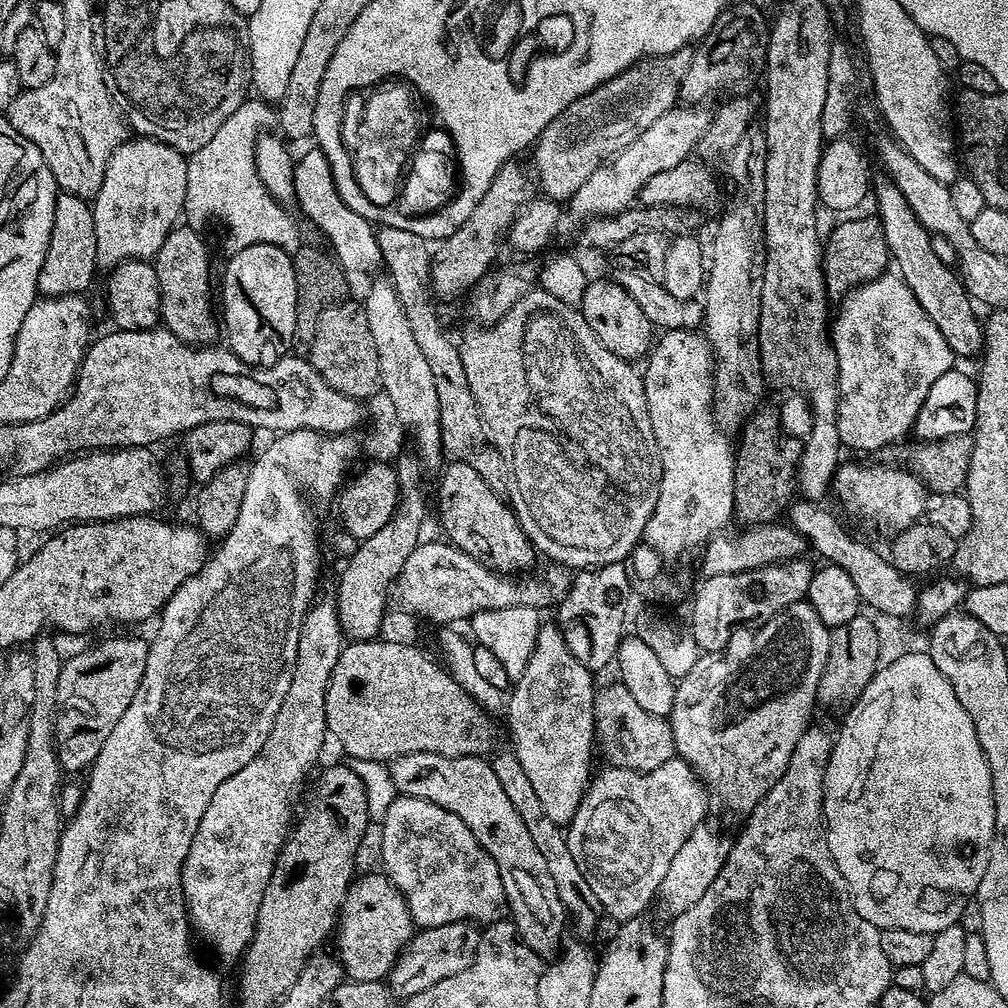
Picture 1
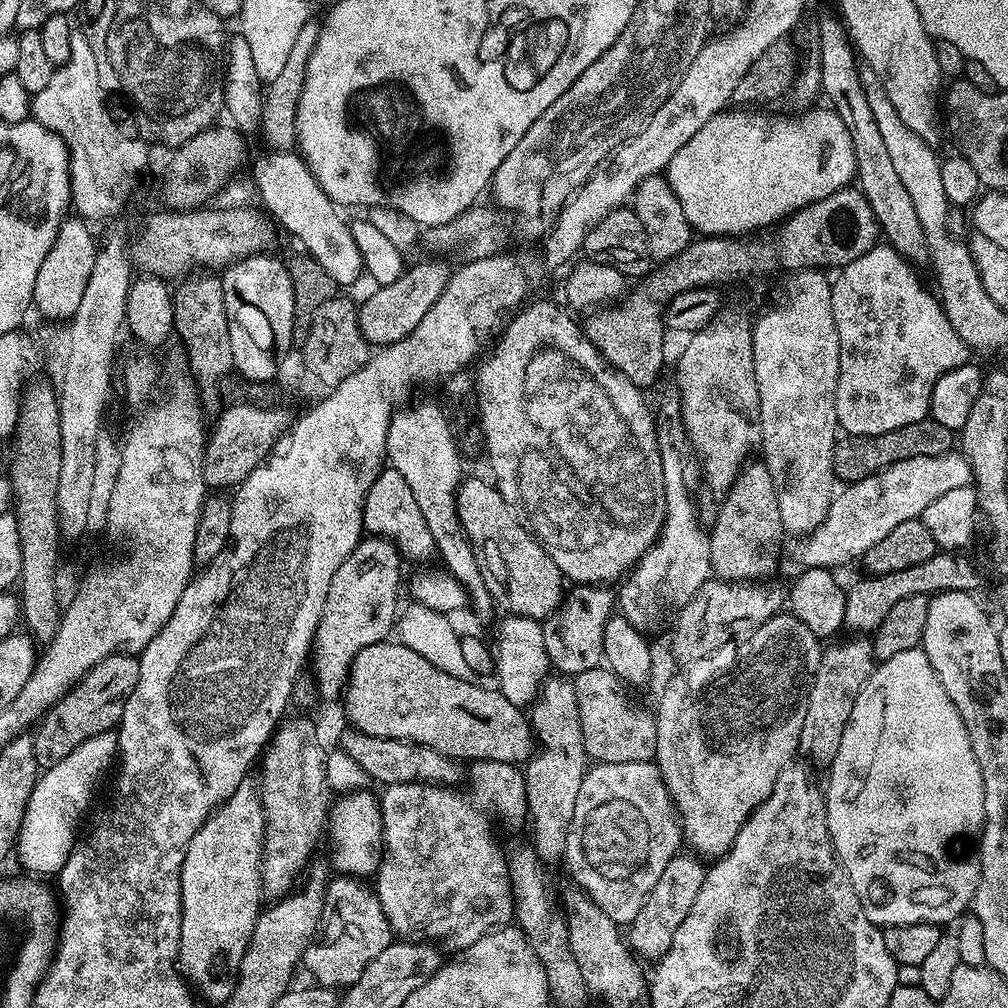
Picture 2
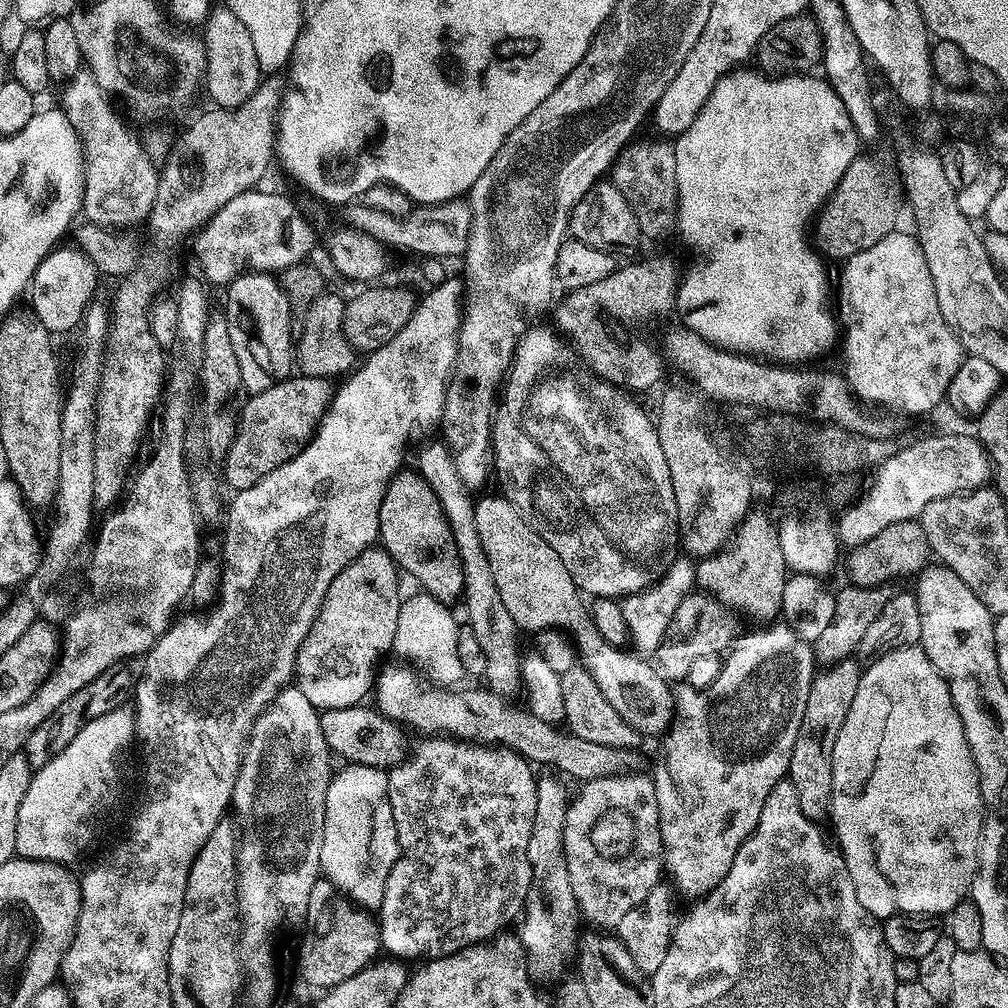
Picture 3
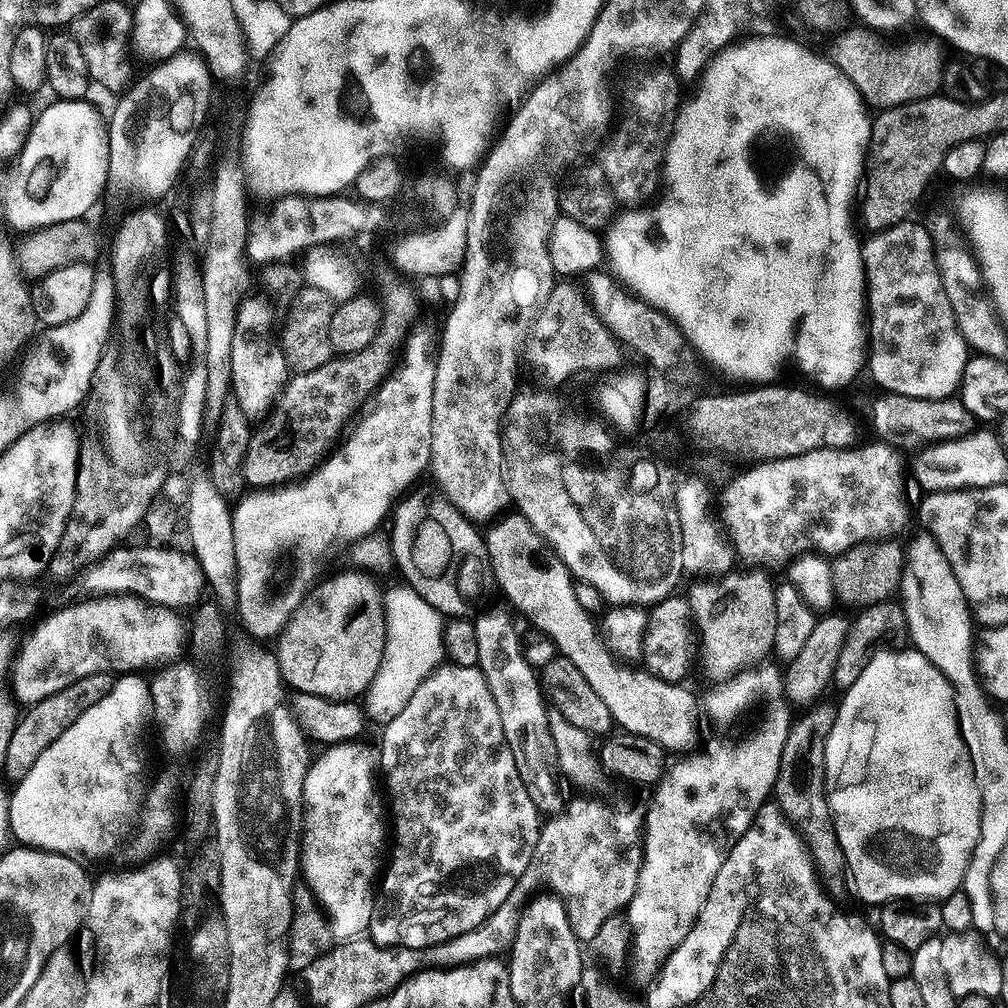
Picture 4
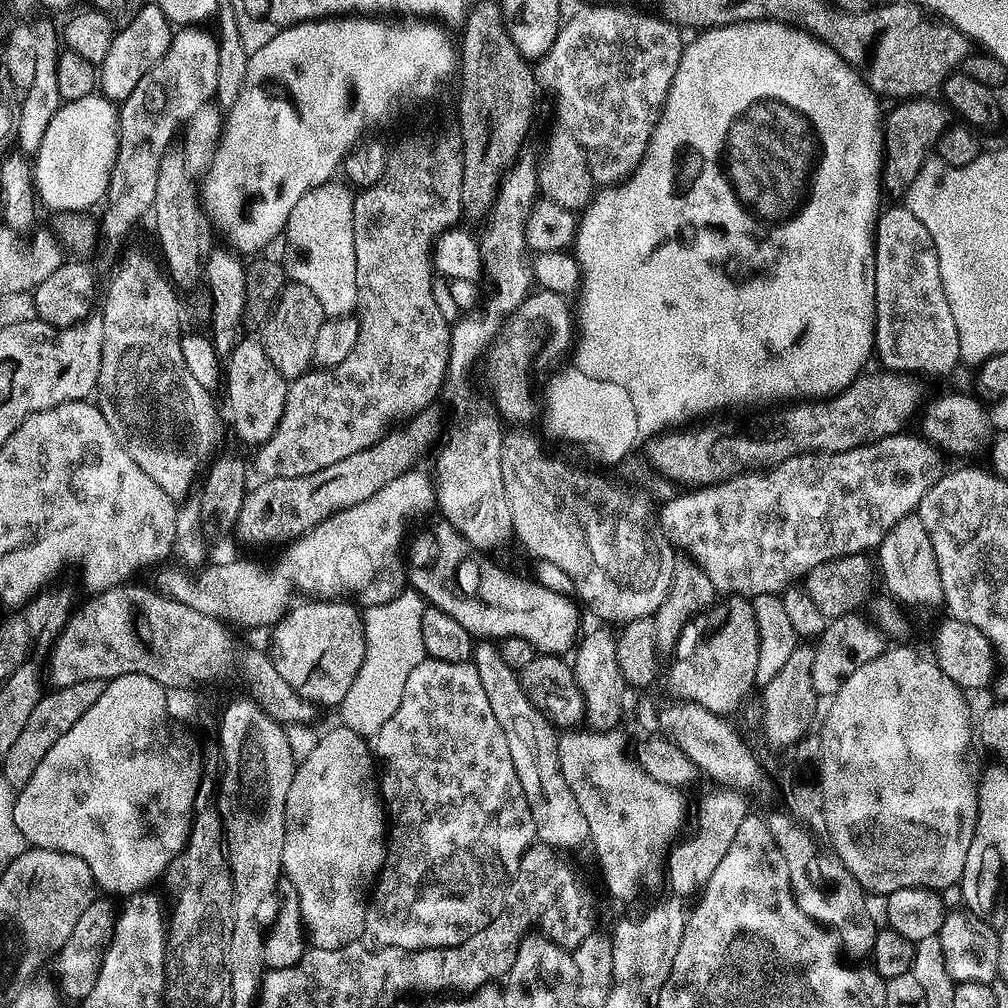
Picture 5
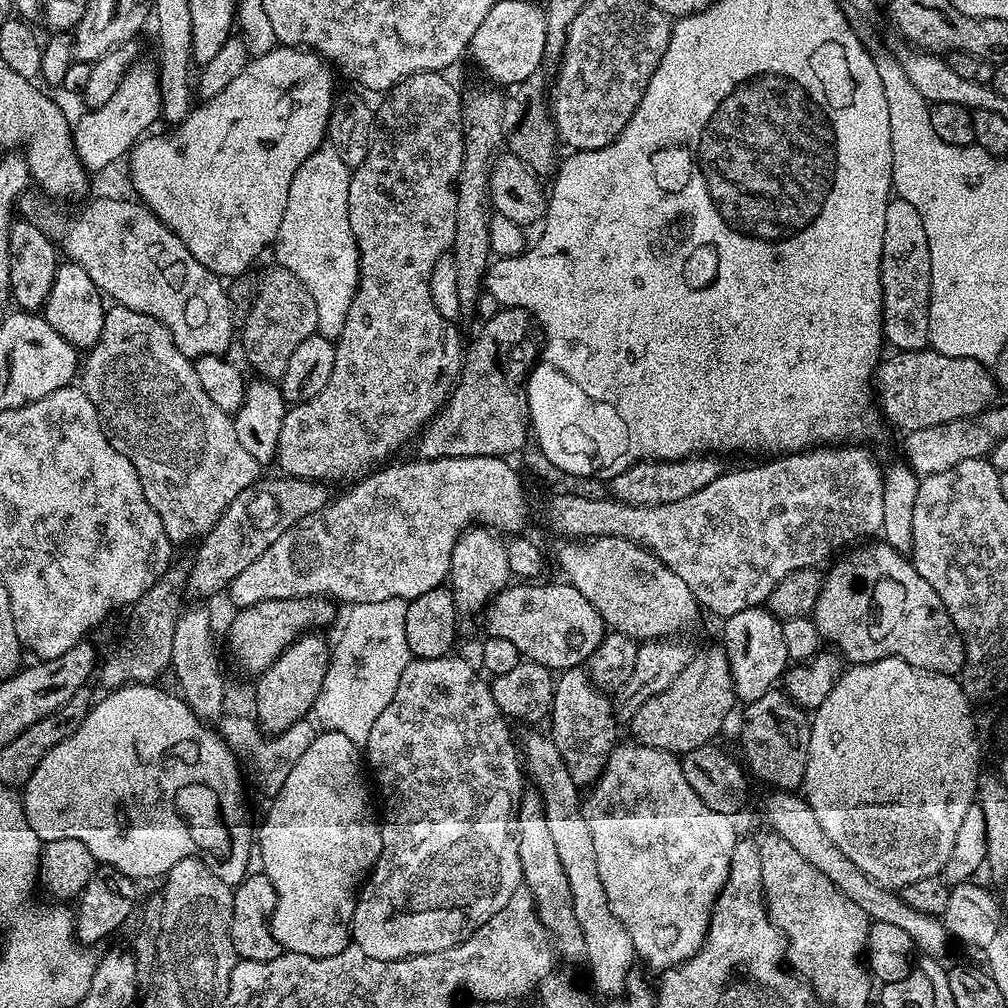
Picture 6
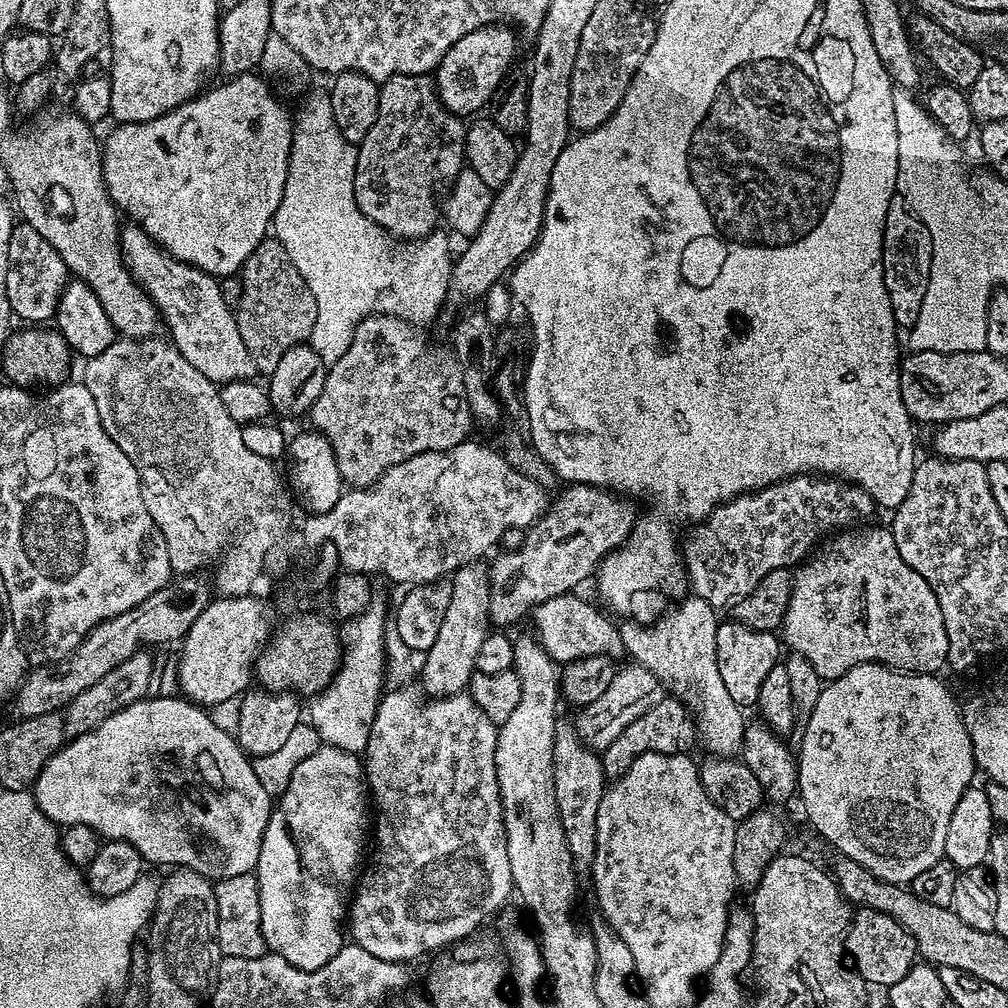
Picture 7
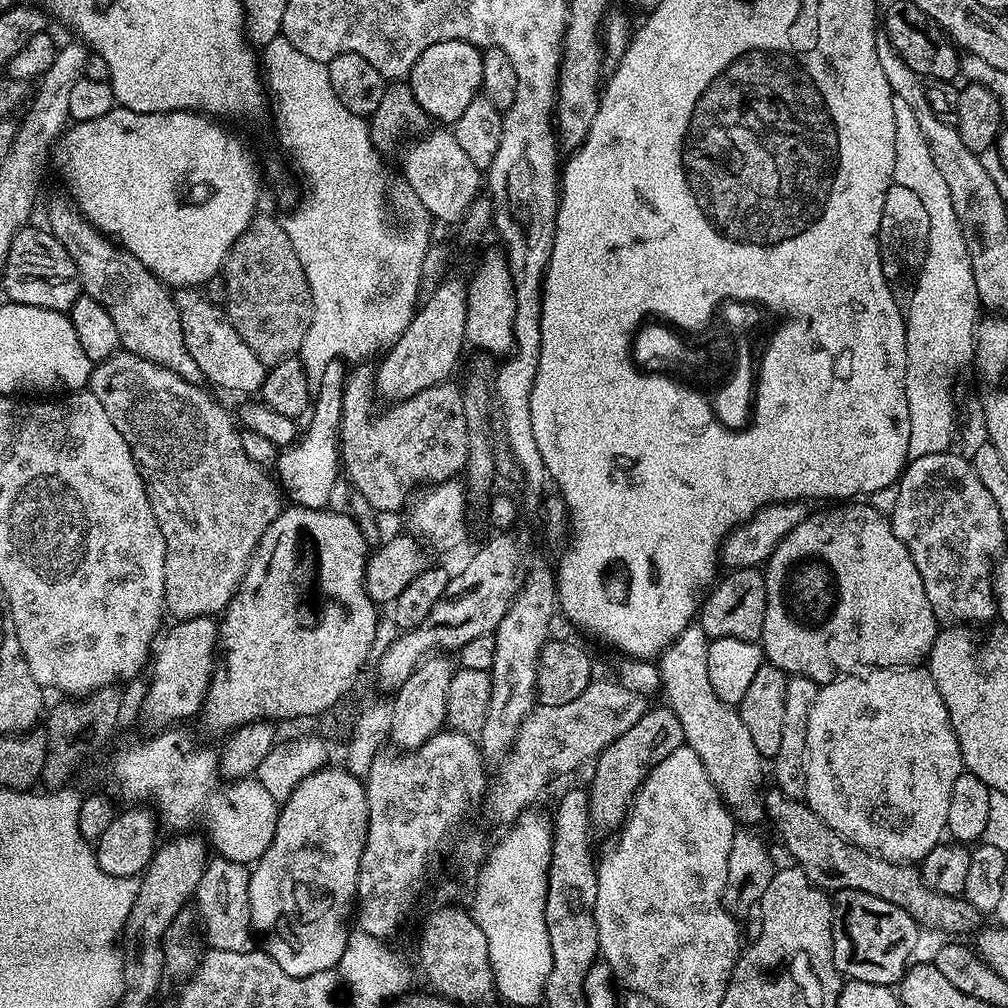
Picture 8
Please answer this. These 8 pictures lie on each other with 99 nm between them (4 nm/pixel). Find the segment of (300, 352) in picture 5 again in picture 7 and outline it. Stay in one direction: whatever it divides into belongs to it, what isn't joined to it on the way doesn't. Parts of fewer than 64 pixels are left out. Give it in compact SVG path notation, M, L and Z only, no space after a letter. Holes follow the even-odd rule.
M275 238L264 241L246 258L238 273L240 280L240 305L234 311L238 322L238 334L250 350L257 373L267 378L274 374L282 354L309 339L318 315L318 305L310 287L286 254L286 247Z

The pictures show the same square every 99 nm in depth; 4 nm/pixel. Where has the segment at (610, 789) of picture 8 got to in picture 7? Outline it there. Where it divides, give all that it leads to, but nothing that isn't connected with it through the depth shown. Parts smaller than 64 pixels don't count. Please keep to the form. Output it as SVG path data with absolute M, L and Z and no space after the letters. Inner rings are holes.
M665 698L658 706L646 710L642 718L634 718L608 748L603 749L604 774L609 781L615 782L626 774L626 770L642 754L647 752L683 752L691 753L692 747L698 744L696 721L683 700Z

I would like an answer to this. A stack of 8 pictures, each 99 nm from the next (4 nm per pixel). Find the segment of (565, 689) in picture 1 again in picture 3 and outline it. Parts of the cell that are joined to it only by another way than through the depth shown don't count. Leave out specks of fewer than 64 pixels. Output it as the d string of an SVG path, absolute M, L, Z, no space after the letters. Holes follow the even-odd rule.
M540 776L536 781L536 809L534 810L534 826L532 827L532 833L530 834L530 846L528 847L528 857L530 858L530 866L532 867L532 881L528 887L528 895L523 897L522 905L524 904L524 921L520 924L520 929L518 929L518 935L522 946L524 947L524 957L528 959L528 975L533 981L539 982L541 980L544 984L555 985L557 982L565 979L566 973L564 972L568 968L568 963L573 963L574 957L578 952L578 931L576 932L576 927L582 924L582 917L580 913L580 908L576 904L574 890L571 889L570 874L567 873L567 860L564 857L564 840L563 840L563 830L564 823L566 822L568 805L570 803L570 794L555 780L557 777L552 776Z

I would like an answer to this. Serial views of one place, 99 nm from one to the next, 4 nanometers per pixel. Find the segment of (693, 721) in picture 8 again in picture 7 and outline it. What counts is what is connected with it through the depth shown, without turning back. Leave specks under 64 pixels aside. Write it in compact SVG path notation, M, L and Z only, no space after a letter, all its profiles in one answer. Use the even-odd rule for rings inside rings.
M689 595L687 598L681 599L677 604L680 604L677 606L677 608L669 607L667 611L663 613L663 615L661 615L659 618L653 619L656 620L653 622L653 624L628 624L632 622L621 623L619 625L619 630L622 634L624 651L629 657L631 657L633 661L635 661L635 663L641 664L641 666L643 666L647 672L654 674L654 678L658 678L658 682L662 682L665 689L667 689L667 691L671 693L675 699L684 701L684 705L688 707L689 712L692 713L696 721L697 737L699 737L699 739L702 741L702 744L705 744L705 746L709 748L710 751L708 752L711 753L713 757L735 757L744 746L744 730L746 727L746 719L744 720L745 713L736 705L734 698L730 698L730 693L728 693L725 684L722 682L722 674L718 674L718 638L716 635L720 629L721 621L719 619L716 620L716 616L718 616L717 609L711 608L706 601L694 595Z

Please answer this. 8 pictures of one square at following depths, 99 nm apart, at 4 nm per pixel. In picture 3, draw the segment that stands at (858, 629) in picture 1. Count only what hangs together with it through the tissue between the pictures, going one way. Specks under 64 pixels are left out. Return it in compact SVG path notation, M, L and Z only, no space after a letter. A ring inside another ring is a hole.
M849 658L817 671L812 678L805 716L800 723L794 750L790 754L787 779L791 780L794 790L798 790L798 806L802 806L802 814L817 822L827 821L830 816L834 742L838 738L838 730L842 730L846 714L850 714L861 671L861 665Z

